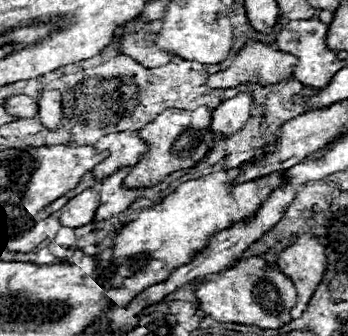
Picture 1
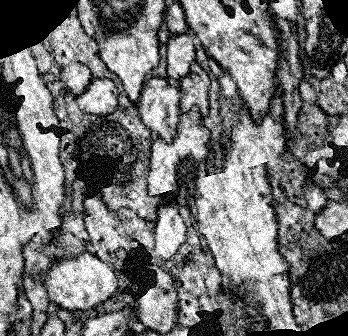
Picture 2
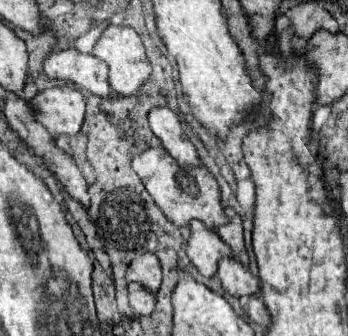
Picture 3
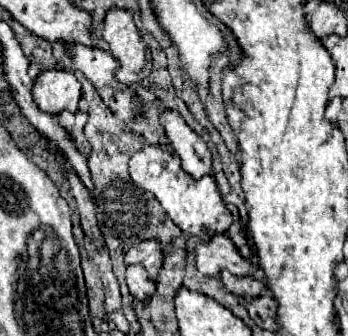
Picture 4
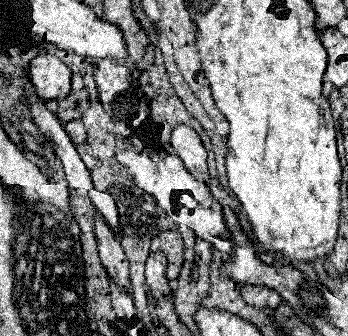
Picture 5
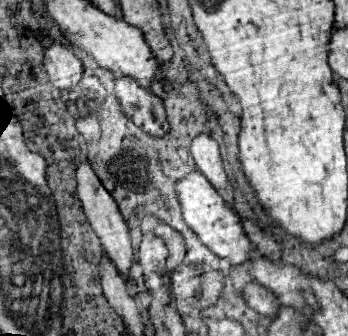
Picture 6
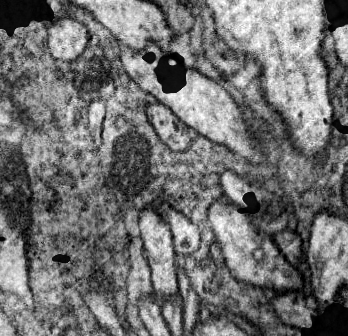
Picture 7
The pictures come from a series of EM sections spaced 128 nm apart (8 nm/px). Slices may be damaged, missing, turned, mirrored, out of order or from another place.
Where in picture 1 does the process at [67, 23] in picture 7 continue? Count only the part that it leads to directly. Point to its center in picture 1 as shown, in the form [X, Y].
[196, 27]

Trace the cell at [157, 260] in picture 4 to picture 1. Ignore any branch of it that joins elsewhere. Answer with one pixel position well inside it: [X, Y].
[49, 107]

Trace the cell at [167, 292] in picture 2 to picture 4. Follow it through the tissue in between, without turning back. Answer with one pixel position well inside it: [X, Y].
[136, 62]

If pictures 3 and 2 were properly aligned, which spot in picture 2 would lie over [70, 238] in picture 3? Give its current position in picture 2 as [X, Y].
[61, 170]

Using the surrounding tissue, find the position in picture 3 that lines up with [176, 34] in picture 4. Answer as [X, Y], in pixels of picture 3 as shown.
[181, 41]

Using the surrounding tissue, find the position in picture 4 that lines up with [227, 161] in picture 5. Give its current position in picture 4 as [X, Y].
[237, 164]

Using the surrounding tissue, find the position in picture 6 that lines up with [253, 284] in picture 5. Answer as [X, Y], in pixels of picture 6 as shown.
[243, 281]

